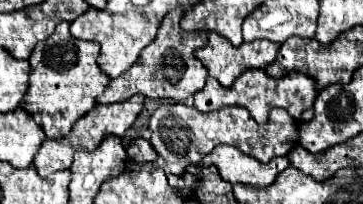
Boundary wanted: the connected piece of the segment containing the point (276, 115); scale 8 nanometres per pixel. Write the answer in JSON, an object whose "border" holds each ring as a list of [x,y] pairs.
{"border":[[[163,103],[149,119],[151,145],[165,161],[165,171],[181,175],[187,165],[197,165],[213,147],[225,143],[233,145],[245,155],[257,159],[259,163],[269,163],[273,157],[287,155],[295,145],[299,145],[299,123],[285,109],[271,109],[265,125],[257,125],[249,111],[241,105],[229,105],[219,111],[203,113],[193,105],[185,103]]]}

